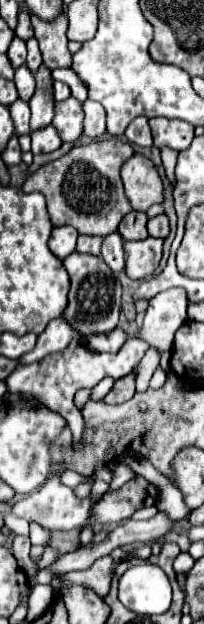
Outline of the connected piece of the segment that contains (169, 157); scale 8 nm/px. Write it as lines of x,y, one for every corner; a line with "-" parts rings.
170,147
166,149
160,149
160,155
162,155
162,163
164,163
164,169
166,169
166,175
168,179
174,183
174,167
176,167
176,151
172,151

